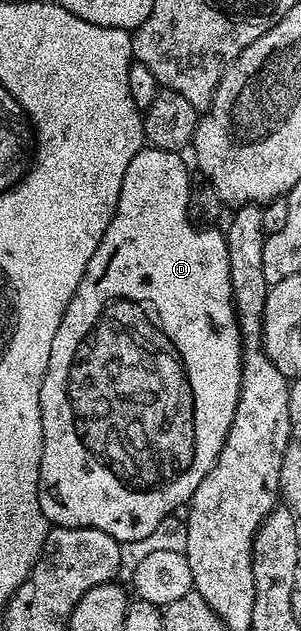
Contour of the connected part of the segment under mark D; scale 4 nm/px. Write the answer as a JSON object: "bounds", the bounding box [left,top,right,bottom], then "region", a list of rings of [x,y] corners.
{"bounds":[39,146,243,543],"region":[[[150,146],[133,154],[133,162],[129,162],[125,170],[123,193],[121,198],[117,198],[117,210],[97,250],[93,250],[89,266],[85,266],[85,274],[61,318],[61,326],[57,326],[57,334],[53,334],[53,350],[49,350],[49,366],[41,382],[43,449],[39,501],[45,518],[61,528],[101,530],[122,543],[149,539],[166,516],[178,513],[178,508],[182,509],[190,501],[197,486],[201,486],[201,478],[205,478],[205,474],[209,474],[217,462],[241,394],[243,339],[239,333],[239,320],[235,316],[235,301],[231,298],[227,238],[215,226],[196,226],[187,215],[191,172],[183,158],[178,152]]]}

